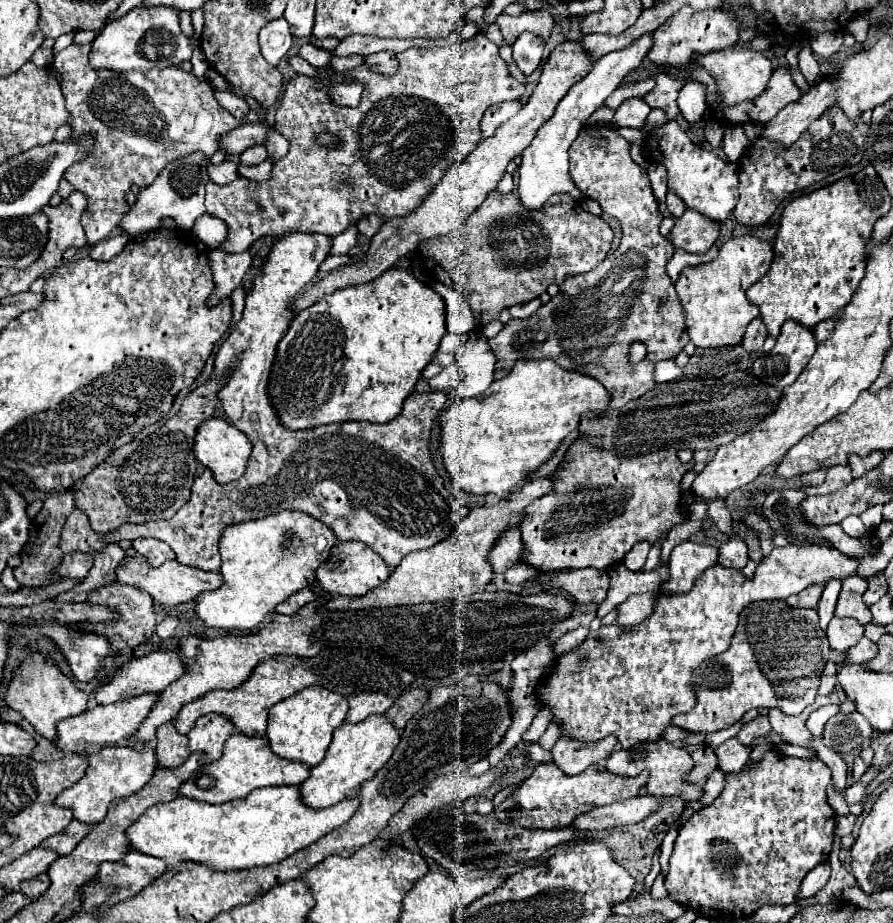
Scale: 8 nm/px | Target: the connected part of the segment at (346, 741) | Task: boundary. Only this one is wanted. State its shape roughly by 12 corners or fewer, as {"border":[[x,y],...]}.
{"border":[[384,715],[342,723],[300,785],[312,809],[340,803],[388,763]]}

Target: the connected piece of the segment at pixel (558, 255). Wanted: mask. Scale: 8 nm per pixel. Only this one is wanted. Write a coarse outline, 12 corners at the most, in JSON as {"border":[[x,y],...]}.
{"border":[[492,191],[422,241],[476,321],[594,269],[614,233],[568,197]]}

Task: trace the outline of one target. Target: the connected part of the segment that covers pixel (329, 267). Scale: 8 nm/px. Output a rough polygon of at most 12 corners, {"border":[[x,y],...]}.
{"border":[[330,255],[320,271],[330,273],[350,261],[350,255]]}

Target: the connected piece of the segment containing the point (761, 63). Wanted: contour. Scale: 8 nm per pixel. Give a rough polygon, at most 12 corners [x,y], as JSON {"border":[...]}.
{"border":[[761,51],[698,55],[722,105],[752,101],[772,63]]}

